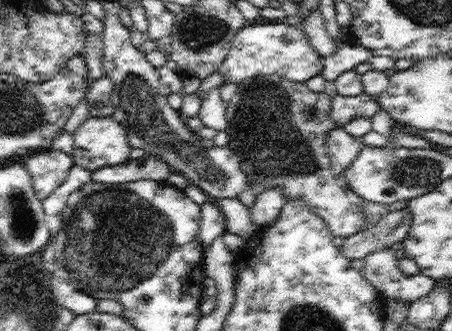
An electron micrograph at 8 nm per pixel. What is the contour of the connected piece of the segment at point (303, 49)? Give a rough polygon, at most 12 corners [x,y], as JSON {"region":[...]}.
{"region":[[287,22],[247,24],[217,74],[305,82],[323,58]]}

